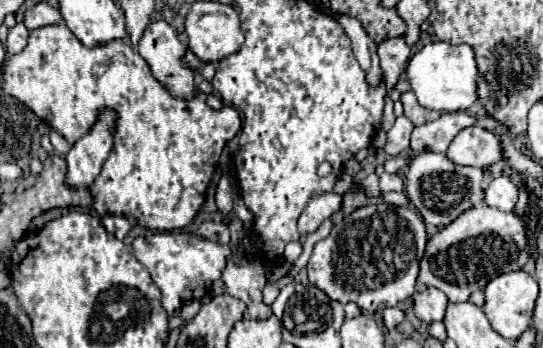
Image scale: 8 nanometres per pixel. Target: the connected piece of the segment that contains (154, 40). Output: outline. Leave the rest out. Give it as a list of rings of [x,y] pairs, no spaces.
[[[154,21],[148,25],[148,29],[144,31],[140,43],[138,43],[138,51],[140,55],[146,59],[146,63],[150,65],[152,69],[152,75],[174,95],[174,97],[184,97],[184,99],[190,99],[194,97],[194,73],[192,69],[188,69],[180,57],[184,57],[184,49],[186,45],[180,43],[176,31],[166,23],[166,21]]]

